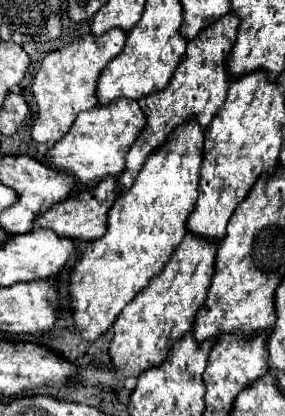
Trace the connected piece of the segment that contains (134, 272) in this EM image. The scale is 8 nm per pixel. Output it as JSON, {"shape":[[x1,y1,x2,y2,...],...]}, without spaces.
{"shape":[[184,122,144,162,130,190,122,192,110,208,108,230,80,256,70,276,74,322,82,338,96,340,108,330,122,308,158,276,186,234,186,220,196,204,198,168,202,156,202,128]]}

